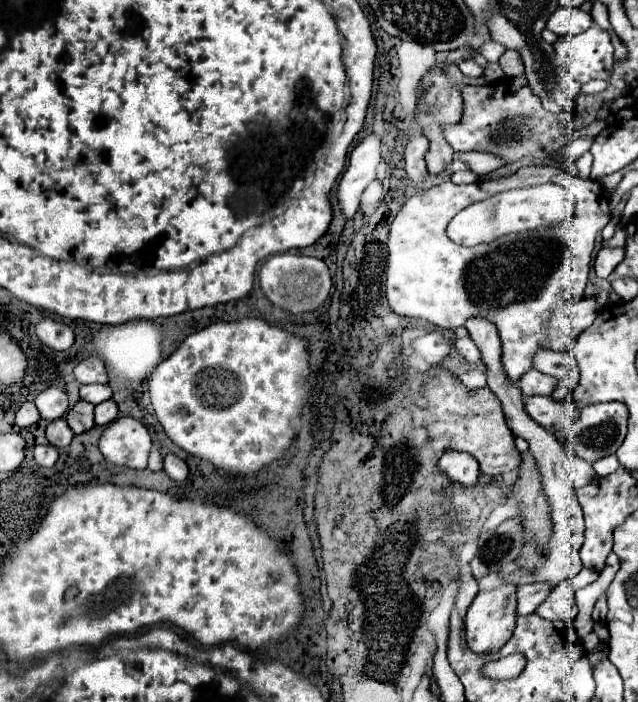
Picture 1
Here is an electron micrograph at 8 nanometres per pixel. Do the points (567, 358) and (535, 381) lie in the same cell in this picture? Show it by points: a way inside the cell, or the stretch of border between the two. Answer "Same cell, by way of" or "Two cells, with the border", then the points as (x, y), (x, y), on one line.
Two cells, with the border (533, 368), (540, 370), (540, 373), (551, 375), (552, 377), (555, 377), (557, 379), (555, 391), (551, 394), (551, 396)

